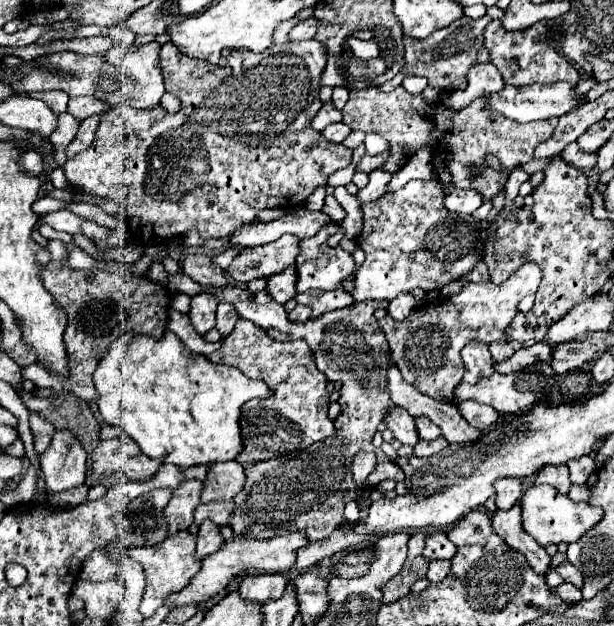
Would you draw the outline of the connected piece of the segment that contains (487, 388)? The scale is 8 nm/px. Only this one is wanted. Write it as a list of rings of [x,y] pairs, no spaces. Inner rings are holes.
[[[537,363],[531,367],[525,367],[519,373],[509,373],[509,375],[501,375],[501,373],[493,373],[487,379],[479,379],[479,383],[475,387],[471,387],[469,383],[461,383],[455,389],[455,403],[473,399],[485,405],[491,405],[497,413],[509,413],[509,415],[523,415],[527,411],[531,411],[531,407],[537,403],[537,399],[541,397],[541,393],[547,389],[549,379],[553,377],[553,369],[549,363]]]

